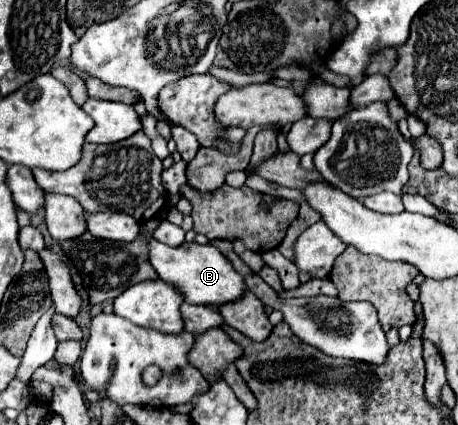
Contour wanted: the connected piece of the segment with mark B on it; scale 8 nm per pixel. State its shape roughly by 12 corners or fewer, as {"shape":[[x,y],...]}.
{"shape":[[149,240],[159,278],[197,306],[243,298],[245,278],[211,244]]}

